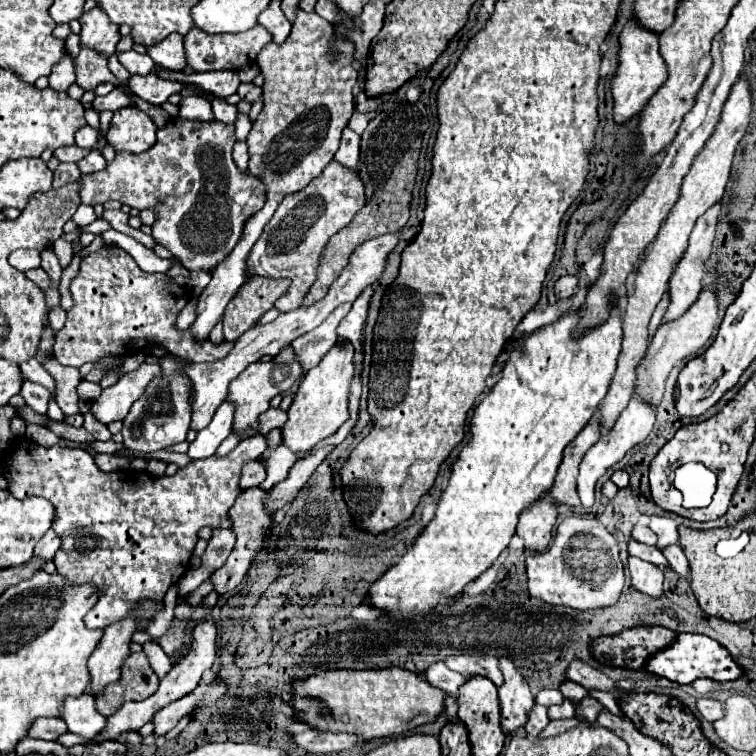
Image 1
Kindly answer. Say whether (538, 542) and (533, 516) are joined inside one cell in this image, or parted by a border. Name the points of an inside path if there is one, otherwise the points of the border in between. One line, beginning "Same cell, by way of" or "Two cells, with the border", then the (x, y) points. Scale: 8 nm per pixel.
Same cell, by way of (541, 532)

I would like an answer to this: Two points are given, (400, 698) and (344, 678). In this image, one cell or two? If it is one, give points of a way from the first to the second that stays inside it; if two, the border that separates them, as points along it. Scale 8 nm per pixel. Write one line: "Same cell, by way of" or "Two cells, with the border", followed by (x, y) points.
Same cell, by way of (389, 703)

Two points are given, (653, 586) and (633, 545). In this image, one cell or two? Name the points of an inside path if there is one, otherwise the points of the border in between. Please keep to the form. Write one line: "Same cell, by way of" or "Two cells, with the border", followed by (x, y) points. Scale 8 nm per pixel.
Two cells, with the border (629, 556), (634, 556), (638, 559), (643, 559), (644, 561), (655, 563), (656, 565), (659, 565), (663, 568)

